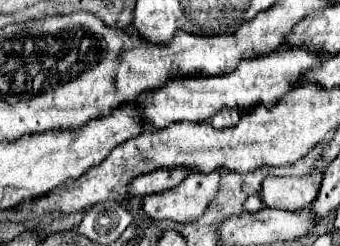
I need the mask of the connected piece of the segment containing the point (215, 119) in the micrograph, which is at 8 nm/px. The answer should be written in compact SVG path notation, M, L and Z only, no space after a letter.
M231 109L231 111L219 111L219 115L213 115L209 123L213 129L229 129L229 127L235 127L239 119L241 119L241 113Z

